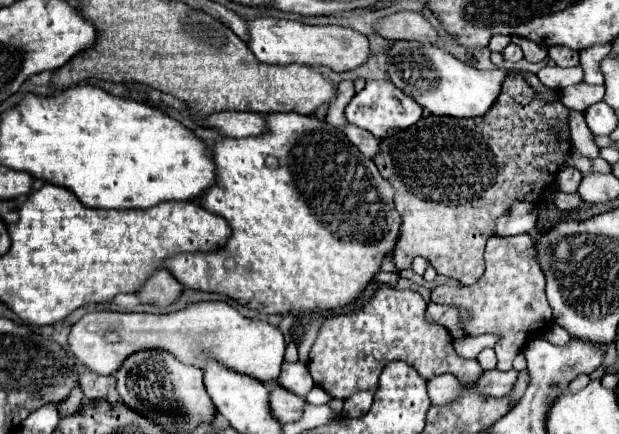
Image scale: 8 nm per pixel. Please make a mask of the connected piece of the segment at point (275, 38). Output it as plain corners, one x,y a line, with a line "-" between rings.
270,16
248,20
250,50
260,62
266,64
304,64
304,66
328,66
334,72
348,72
362,66
370,58
368,38
352,28
344,26
308,26
298,20
276,20

